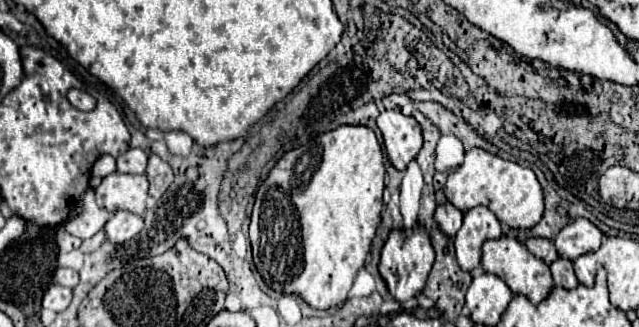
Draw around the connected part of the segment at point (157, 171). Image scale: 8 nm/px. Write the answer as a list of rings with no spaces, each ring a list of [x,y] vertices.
[[[158,155],[148,157],[148,167],[146,167],[146,177],[150,181],[150,195],[160,199],[164,191],[170,187],[174,181],[174,173],[166,161],[162,161]]]

